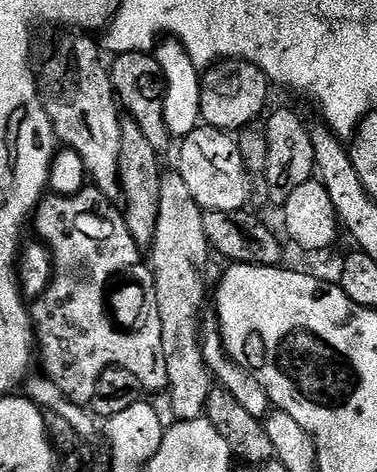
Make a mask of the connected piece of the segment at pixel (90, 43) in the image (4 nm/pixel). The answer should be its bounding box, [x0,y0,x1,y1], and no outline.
[38,33,122,200]

